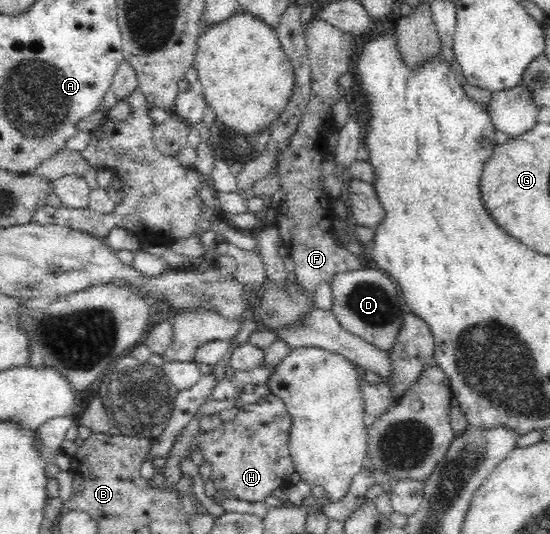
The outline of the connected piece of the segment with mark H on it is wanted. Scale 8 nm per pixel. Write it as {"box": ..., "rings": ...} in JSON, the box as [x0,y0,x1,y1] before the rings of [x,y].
{"box":[196,394,295,502],"rings":[[[266,394],[257,403],[238,409],[238,415],[228,424],[207,435],[199,433],[196,443],[204,460],[212,463],[211,477],[216,489],[230,489],[237,499],[262,502],[272,491],[290,482],[295,467],[288,449],[292,420],[286,406],[272,394]]]}

